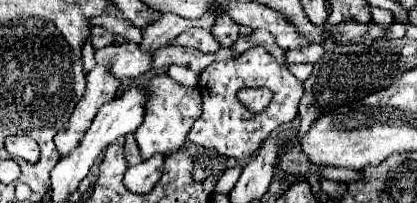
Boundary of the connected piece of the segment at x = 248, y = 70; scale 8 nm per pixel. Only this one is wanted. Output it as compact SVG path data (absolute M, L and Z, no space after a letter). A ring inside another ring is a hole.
M253 47L237 59L209 63L199 75L197 89L203 97L203 113L189 131L187 141L239 161L249 159L277 127L291 123L297 117L297 105L303 97L303 81L299 81L285 65L279 65L263 47ZM241 87L269 87L273 91L271 105L263 113L251 113L237 99Z

